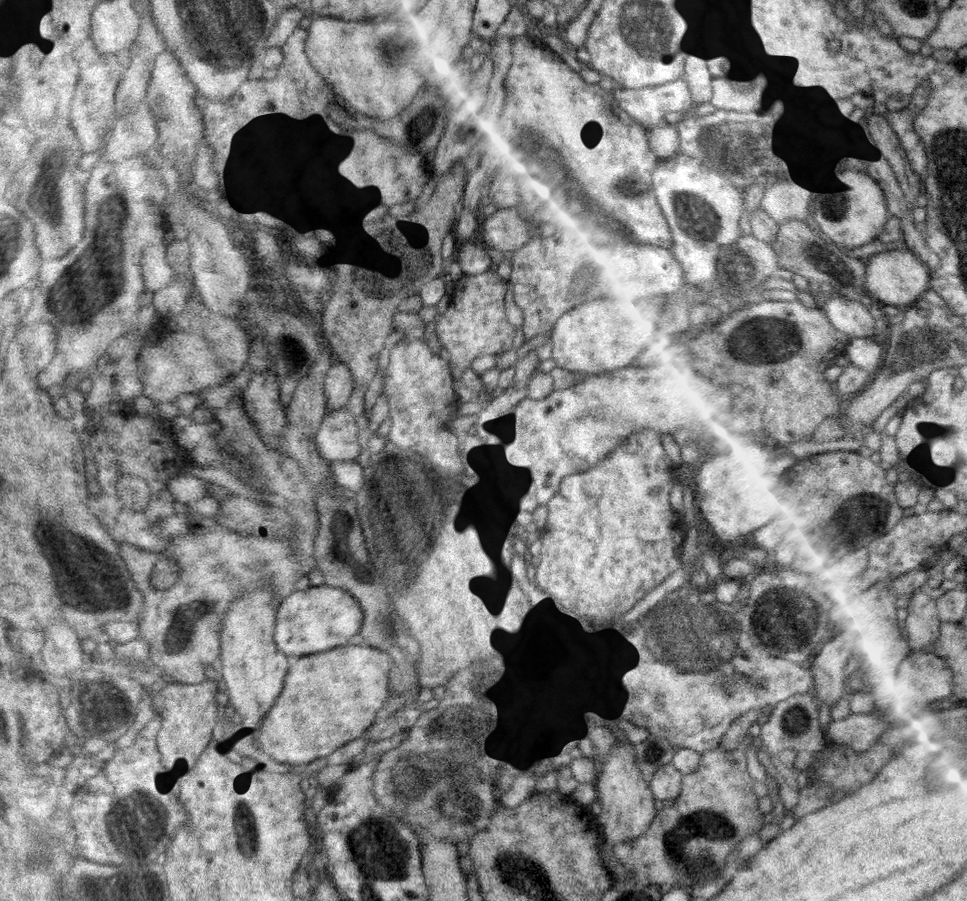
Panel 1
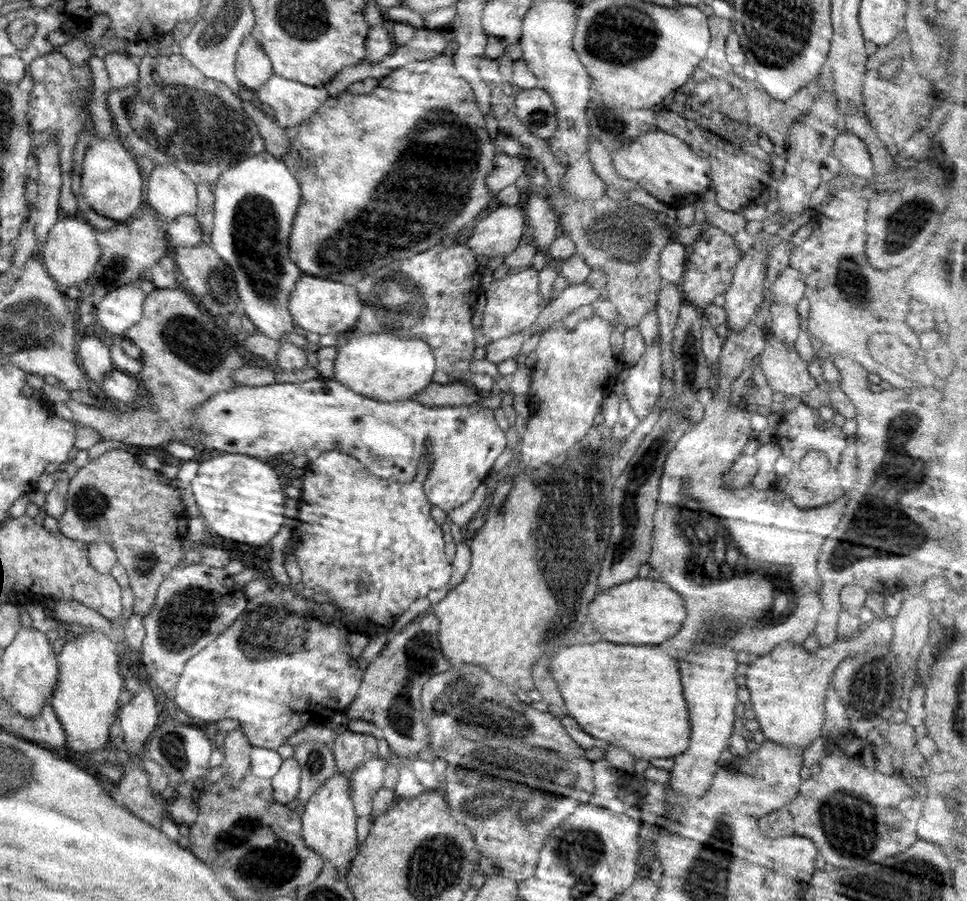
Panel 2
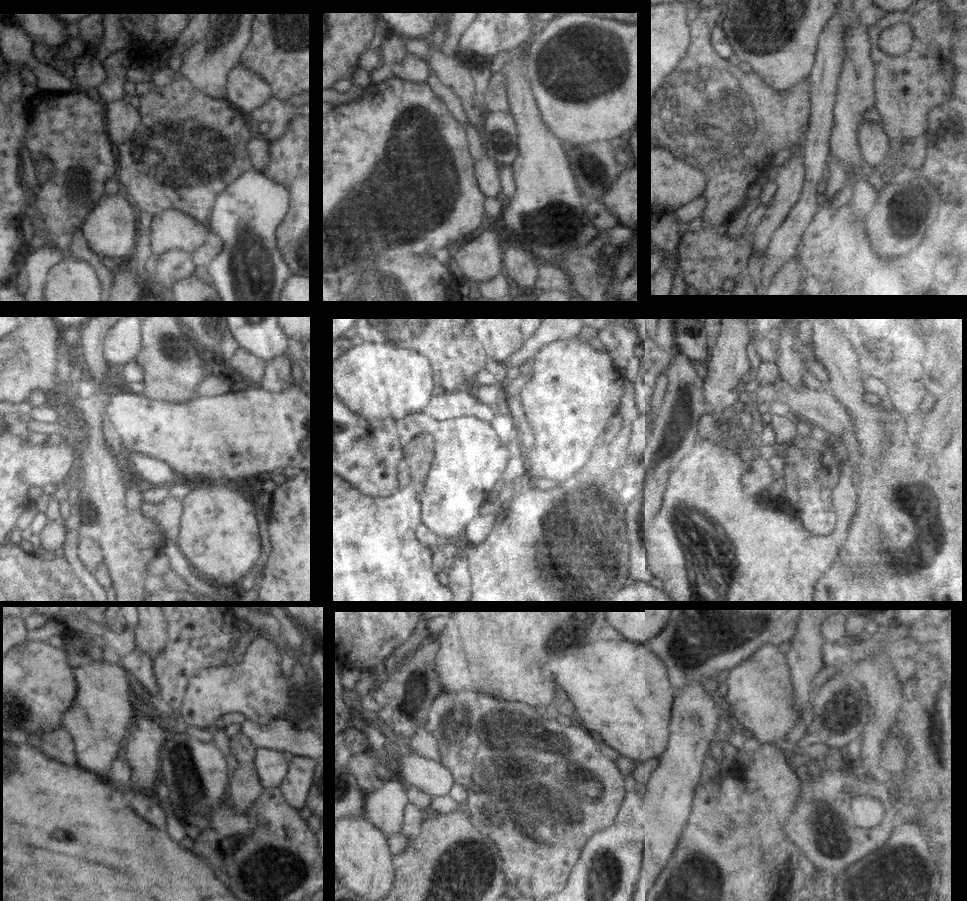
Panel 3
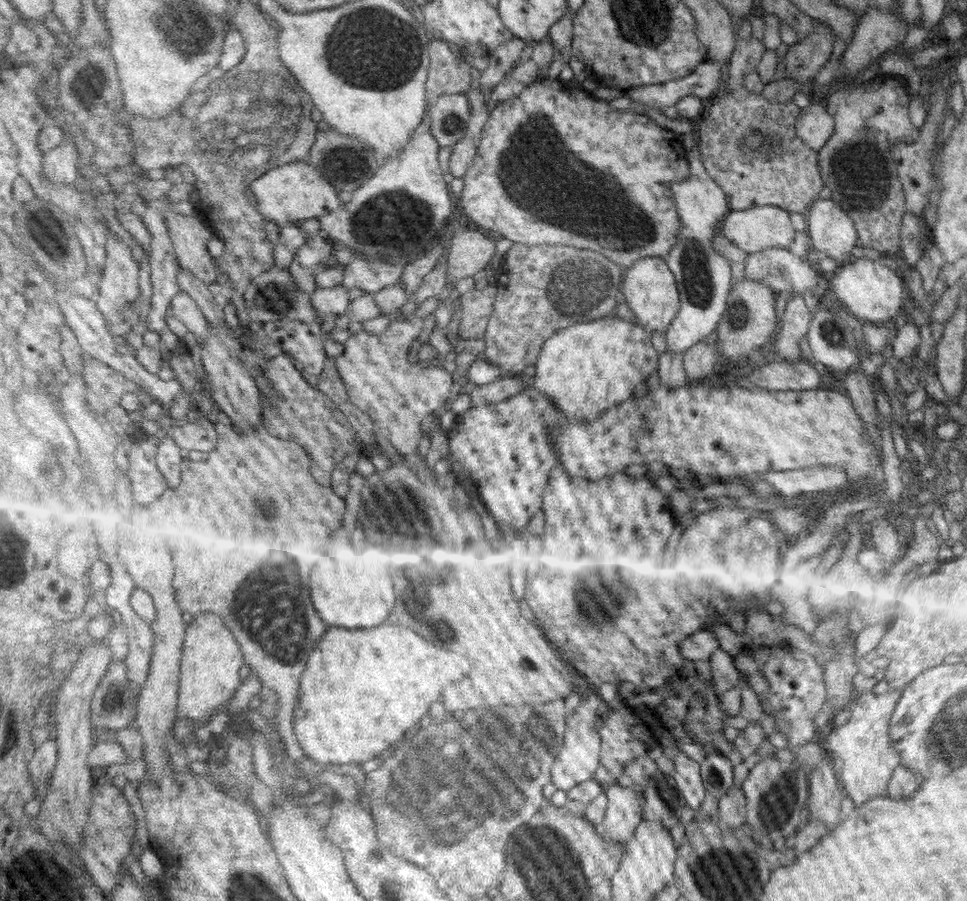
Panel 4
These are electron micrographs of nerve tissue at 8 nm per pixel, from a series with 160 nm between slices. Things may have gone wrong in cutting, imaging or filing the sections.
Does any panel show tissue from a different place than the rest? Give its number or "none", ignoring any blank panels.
none

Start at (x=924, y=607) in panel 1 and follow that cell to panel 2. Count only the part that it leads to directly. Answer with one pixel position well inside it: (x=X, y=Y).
(x=25, y=676)

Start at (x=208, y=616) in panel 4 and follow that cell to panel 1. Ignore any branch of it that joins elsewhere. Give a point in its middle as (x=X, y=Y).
(x=191, y=720)

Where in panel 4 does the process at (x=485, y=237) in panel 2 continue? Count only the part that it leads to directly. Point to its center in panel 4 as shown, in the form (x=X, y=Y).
(x=472, y=252)

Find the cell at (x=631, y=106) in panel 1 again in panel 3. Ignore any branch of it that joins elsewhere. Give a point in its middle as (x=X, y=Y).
(x=277, y=113)

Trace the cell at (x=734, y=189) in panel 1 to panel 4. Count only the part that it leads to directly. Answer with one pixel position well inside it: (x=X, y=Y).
(x=705, y=277)

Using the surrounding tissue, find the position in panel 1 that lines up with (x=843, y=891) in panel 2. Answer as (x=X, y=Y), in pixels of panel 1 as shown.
(x=141, y=897)

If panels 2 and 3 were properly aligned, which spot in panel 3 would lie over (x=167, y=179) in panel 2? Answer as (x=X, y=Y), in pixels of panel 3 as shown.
(x=164, y=206)

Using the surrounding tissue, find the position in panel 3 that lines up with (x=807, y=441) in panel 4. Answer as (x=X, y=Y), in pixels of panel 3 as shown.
(x=156, y=443)

